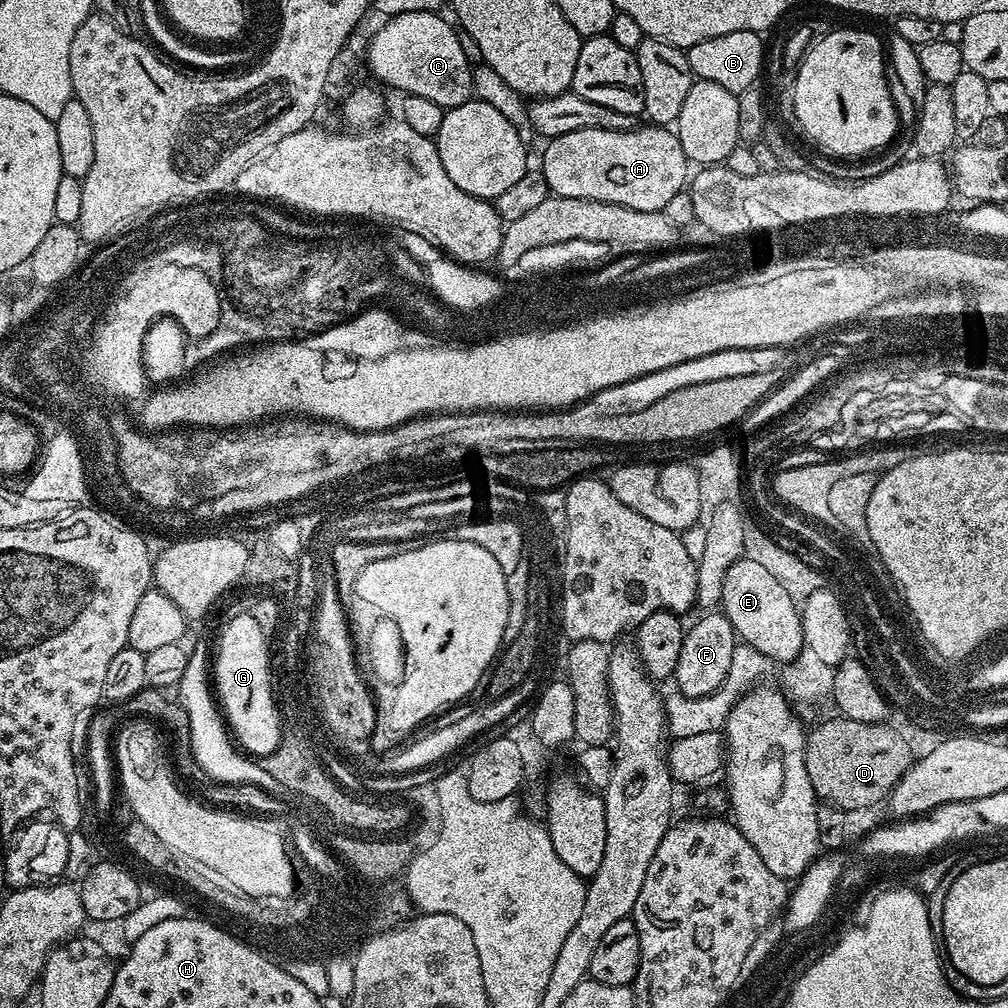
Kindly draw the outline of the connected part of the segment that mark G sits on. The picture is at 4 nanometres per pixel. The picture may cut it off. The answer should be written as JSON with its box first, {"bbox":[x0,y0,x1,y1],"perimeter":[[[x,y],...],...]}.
{"bbox":[214,615,281,757],"perimeter":[[[249,615],[234,617],[226,624],[220,632],[220,649],[214,652],[214,692],[235,743],[253,757],[269,756],[279,746],[281,721],[276,698],[268,691],[268,672],[264,672],[264,640]]]}

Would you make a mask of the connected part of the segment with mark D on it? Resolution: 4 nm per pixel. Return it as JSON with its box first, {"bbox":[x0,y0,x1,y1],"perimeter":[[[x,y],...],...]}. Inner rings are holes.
{"bbox":[804,718,914,810],"perimeter":[[[843,718],[824,720],[816,729],[807,733],[804,742],[806,758],[806,774],[810,774],[810,782],[814,786],[817,797],[821,801],[834,804],[846,810],[859,808],[875,808],[887,801],[888,793],[906,774],[906,770],[914,763],[914,755],[908,744],[891,728],[891,723],[871,724],[870,722],[854,722]]]}

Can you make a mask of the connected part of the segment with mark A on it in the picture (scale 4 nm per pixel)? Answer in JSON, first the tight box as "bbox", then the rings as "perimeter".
{"bbox":[542,126,690,212],"perimeter":[[[637,126],[630,132],[619,132],[618,130],[574,130],[565,136],[553,136],[547,141],[544,148],[544,166],[542,173],[547,184],[547,191],[557,196],[566,198],[582,198],[583,200],[597,200],[598,202],[610,202],[618,206],[626,206],[630,210],[646,210],[647,212],[664,212],[667,203],[674,194],[685,191],[690,180],[690,161],[682,150],[682,142],[676,137],[675,131],[668,126]]]}

